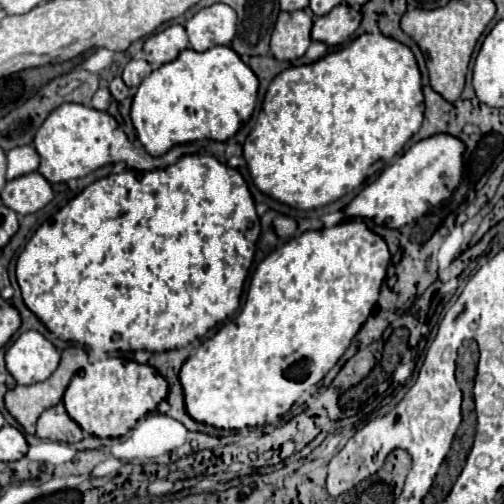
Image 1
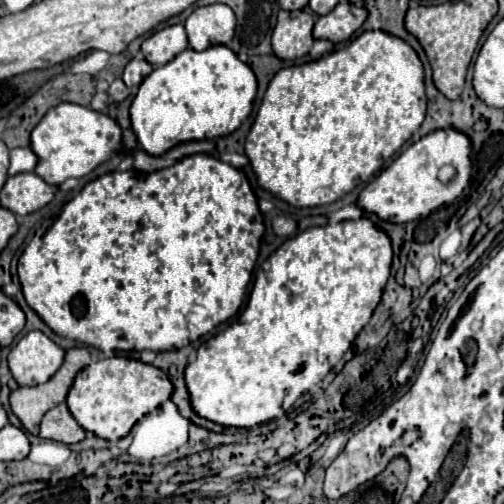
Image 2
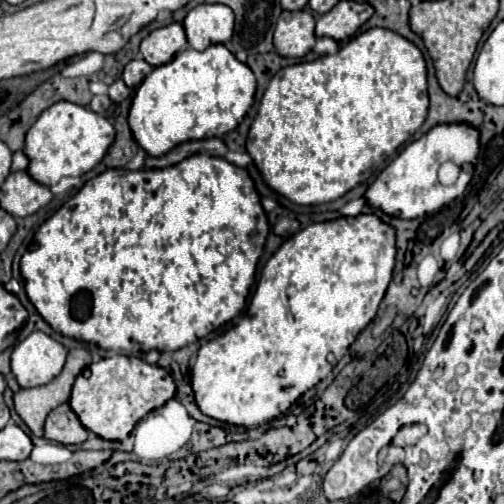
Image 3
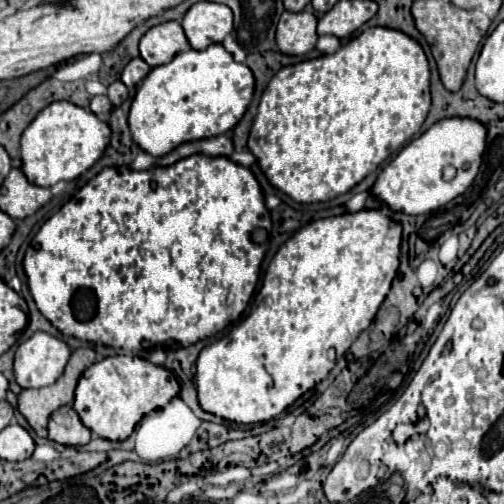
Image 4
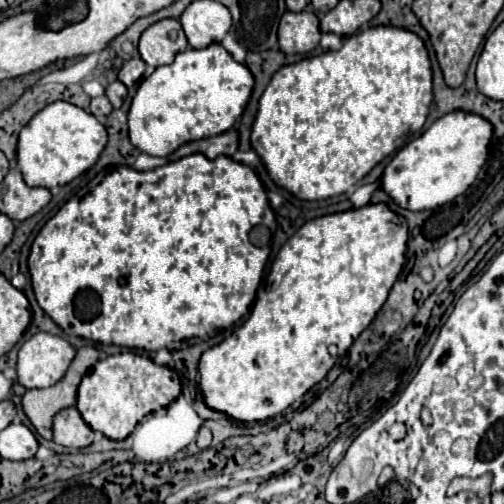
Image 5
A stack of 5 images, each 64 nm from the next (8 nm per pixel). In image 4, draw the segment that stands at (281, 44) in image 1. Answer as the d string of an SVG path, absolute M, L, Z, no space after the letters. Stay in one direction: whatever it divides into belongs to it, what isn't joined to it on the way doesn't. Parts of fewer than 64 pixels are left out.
M284 12L276 30L276 44L282 54L302 56L314 50L318 40L316 16L312 12Z

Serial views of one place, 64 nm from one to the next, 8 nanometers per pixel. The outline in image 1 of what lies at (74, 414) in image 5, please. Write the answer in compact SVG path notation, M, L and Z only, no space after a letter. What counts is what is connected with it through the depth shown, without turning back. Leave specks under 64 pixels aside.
M56 404L48 408L40 418L38 418L38 438L48 438L48 440L60 440L60 442L80 442L82 440L82 430L80 426L68 416L64 404Z

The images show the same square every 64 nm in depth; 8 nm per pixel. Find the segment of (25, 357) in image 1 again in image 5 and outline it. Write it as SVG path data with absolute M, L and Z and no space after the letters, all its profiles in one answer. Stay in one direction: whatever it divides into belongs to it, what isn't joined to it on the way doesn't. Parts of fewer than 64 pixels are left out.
M38 332L20 346L18 382L24 388L48 388L62 380L76 348L60 336Z

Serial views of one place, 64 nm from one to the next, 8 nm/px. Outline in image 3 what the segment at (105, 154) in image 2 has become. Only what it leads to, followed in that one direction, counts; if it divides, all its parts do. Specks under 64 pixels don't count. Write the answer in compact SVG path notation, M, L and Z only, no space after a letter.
M60 100L46 108L26 132L24 154L28 156L28 174L44 186L54 186L64 176L82 176L104 158L114 134L114 126L108 118L90 108Z

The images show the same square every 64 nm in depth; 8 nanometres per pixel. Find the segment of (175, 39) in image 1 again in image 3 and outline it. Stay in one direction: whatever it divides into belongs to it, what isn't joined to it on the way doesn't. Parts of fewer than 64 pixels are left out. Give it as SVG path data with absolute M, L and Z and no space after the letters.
M178 22L152 30L140 44L140 52L150 66L168 64L184 48L188 48L188 42L184 28Z

